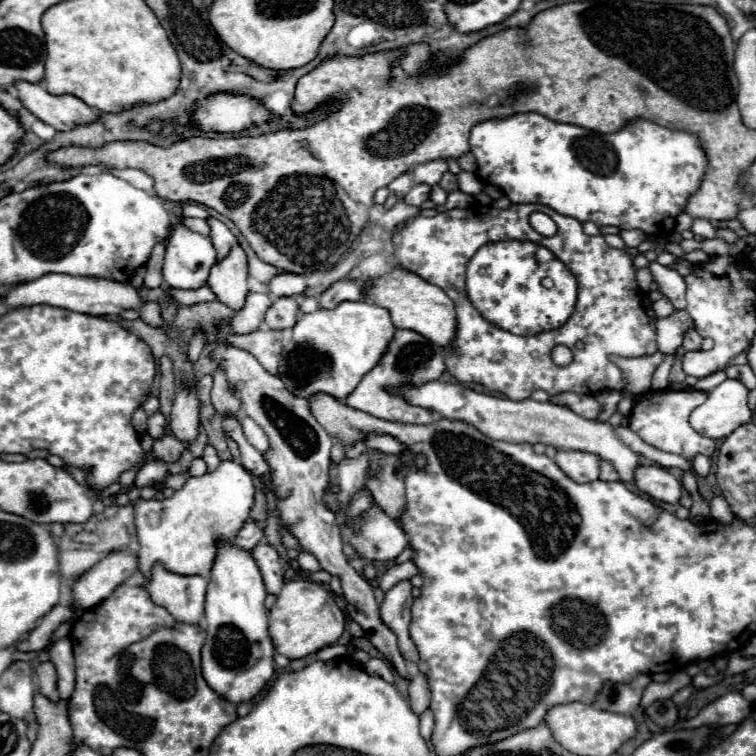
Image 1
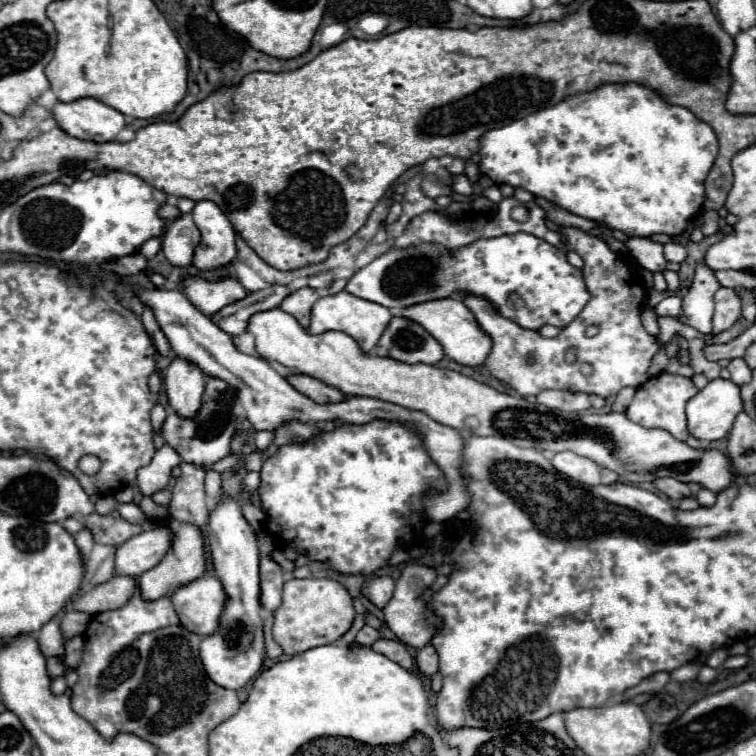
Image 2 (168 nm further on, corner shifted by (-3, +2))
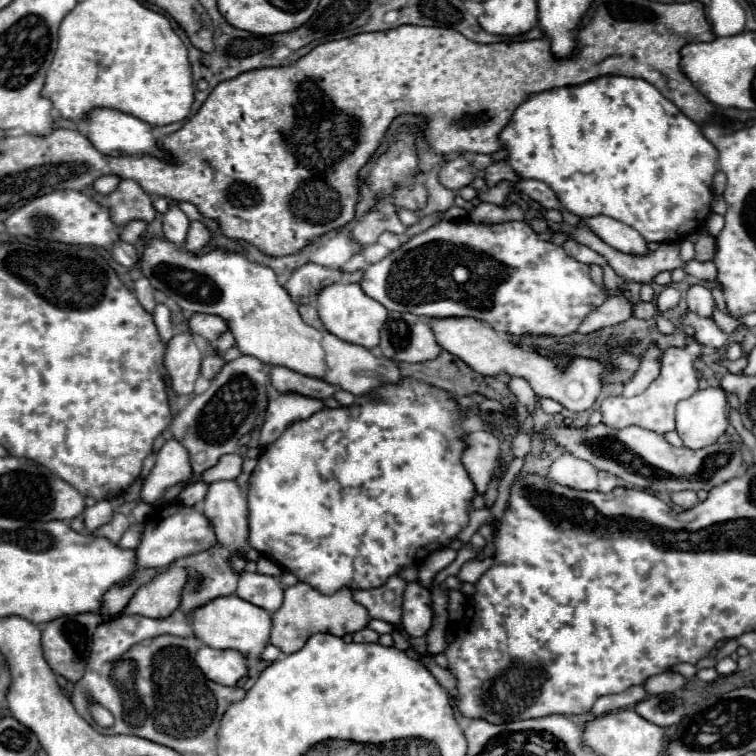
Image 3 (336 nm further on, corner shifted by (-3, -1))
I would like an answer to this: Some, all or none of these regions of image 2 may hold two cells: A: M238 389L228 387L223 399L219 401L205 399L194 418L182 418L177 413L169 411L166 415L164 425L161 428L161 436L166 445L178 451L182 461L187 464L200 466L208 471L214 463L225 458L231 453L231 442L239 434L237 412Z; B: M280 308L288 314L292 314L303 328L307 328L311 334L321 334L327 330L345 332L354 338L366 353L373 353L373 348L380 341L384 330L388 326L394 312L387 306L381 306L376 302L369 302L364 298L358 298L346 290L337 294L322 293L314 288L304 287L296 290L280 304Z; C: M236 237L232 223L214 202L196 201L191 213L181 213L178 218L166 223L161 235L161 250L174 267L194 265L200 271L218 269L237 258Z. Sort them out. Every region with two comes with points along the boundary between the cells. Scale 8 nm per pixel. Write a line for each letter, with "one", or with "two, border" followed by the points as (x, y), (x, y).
A: one
B: two, border (320, 293), (311, 309), (307, 328)
C: two, border (191, 212), (192, 220), (200, 235), (199, 242), (193, 250), (193, 264)

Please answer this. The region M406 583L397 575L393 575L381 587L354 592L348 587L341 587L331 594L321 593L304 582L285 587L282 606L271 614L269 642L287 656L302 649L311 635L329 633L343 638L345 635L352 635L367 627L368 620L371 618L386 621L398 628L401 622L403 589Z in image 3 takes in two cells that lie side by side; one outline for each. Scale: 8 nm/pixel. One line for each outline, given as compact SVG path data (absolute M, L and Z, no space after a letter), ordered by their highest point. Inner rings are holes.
M397 575L388 578L381 587L355 590L353 599L368 611L370 618L400 627L403 589L406 581Z
M298 582L296 585L284 588L282 606L271 614L269 642L287 656L302 649L311 635L329 633L343 638L367 627L369 619L371 618L368 611L354 601L353 591L348 587L341 587L334 593L325 594L308 583Z

